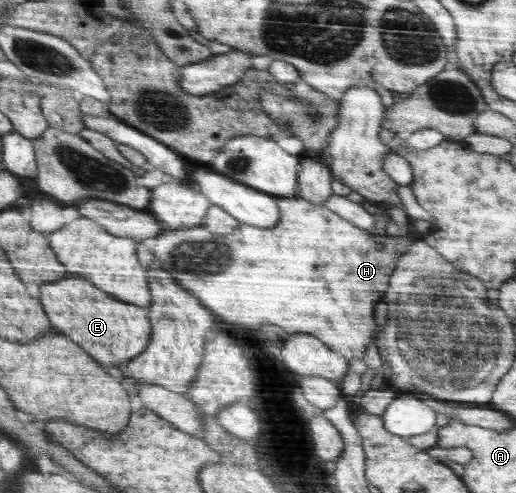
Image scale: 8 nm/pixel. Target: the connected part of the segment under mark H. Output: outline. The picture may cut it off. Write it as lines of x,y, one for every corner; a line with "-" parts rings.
301,196
276,198
279,221
271,228
240,224
225,235
210,232
203,225
164,232
160,239
149,241
156,260
185,289
206,303
206,308
220,314
228,322
258,328
260,324
276,324
290,333
306,333
323,341
345,360
364,358
364,352
374,332
374,308
384,298
396,260
417,241
403,230
396,238
387,235
384,243
374,240
375,229
358,228
322,205
312,204

